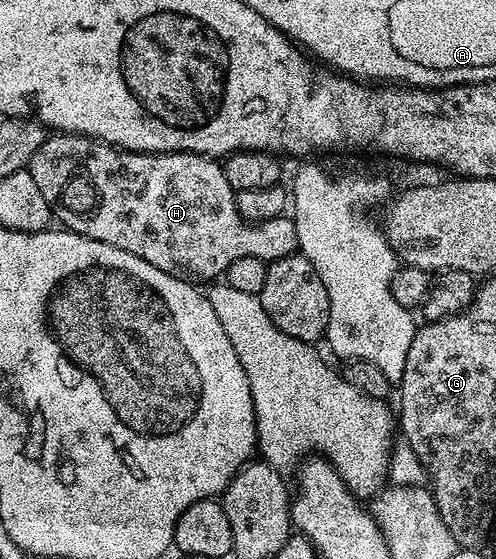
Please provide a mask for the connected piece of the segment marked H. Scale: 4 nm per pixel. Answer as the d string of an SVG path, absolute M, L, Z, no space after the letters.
M54 132L36 148L36 156L32 156L28 169L32 180L36 180L36 188L40 188L44 200L48 200L51 215L57 221L59 218L65 229L112 244L112 248L124 248L124 252L148 260L152 268L160 268L160 272L184 278L191 284L210 284L221 279L228 264L240 260L240 256L256 256L256 260L269 264L299 253L293 217L242 218L234 199L236 191L228 184L228 176L224 176L222 162L204 154L138 154L134 150L108 146L96 138L85 138L83 134Z

